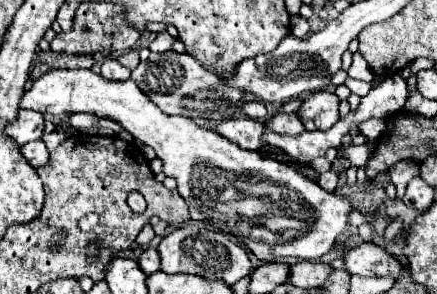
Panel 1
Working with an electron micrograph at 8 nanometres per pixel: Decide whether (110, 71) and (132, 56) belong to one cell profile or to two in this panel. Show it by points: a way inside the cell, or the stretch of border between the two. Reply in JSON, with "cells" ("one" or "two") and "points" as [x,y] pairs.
{"cells":"two","points":[[116,59],[118,60],[118,62],[120,62],[120,64],[122,64],[122,66],[125,66],[128,70],[131,71]]}

